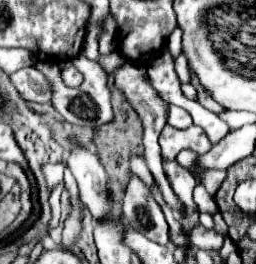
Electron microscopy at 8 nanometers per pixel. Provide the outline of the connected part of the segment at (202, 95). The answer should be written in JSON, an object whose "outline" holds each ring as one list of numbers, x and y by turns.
{"outline":[[190,73,190,83,196,87,196,91,198,91,198,103,200,103,202,107,206,107,206,109,210,109,210,111,214,111,214,113,226,111,220,103,214,101,214,97,212,97,208,91,204,91,204,87,198,83,198,77,196,77,194,73]]}

